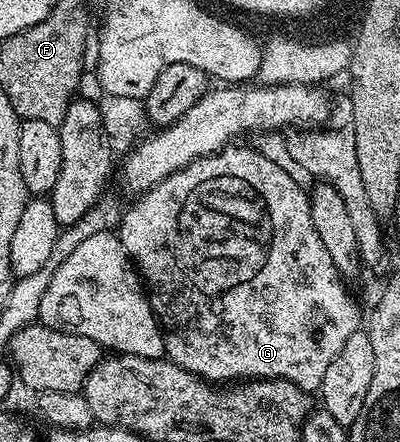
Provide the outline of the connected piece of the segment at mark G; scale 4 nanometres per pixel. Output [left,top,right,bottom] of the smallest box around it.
[119,145,363,393]

